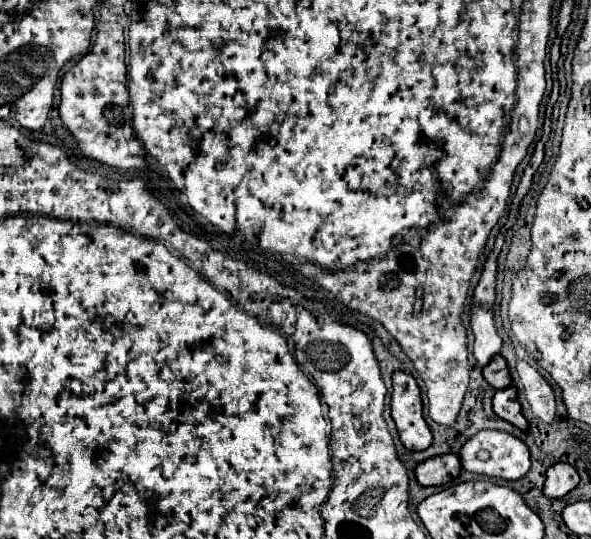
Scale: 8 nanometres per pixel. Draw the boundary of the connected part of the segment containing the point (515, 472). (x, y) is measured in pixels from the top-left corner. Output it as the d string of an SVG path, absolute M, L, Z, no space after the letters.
M481 431L477 435L473 435L461 449L459 453L463 469L477 473L477 475L489 475L489 477L503 477L503 479L521 479L523 475L527 475L527 471L531 469L531 459L529 459L529 447L505 433L505 431Z

